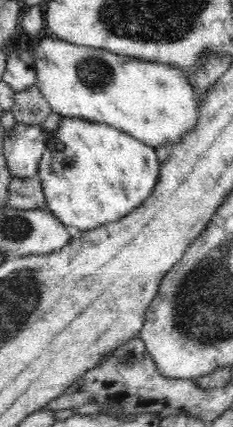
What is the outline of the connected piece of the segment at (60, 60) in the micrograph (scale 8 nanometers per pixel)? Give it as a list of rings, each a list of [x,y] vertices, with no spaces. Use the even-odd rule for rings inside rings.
[[[52,36],[40,41],[32,54],[35,57],[36,86],[47,99],[52,112],[63,117],[108,124],[153,149],[179,145],[197,126],[201,101],[193,91],[189,77],[180,68],[159,62],[142,62],[141,59],[103,49],[76,46]]]

